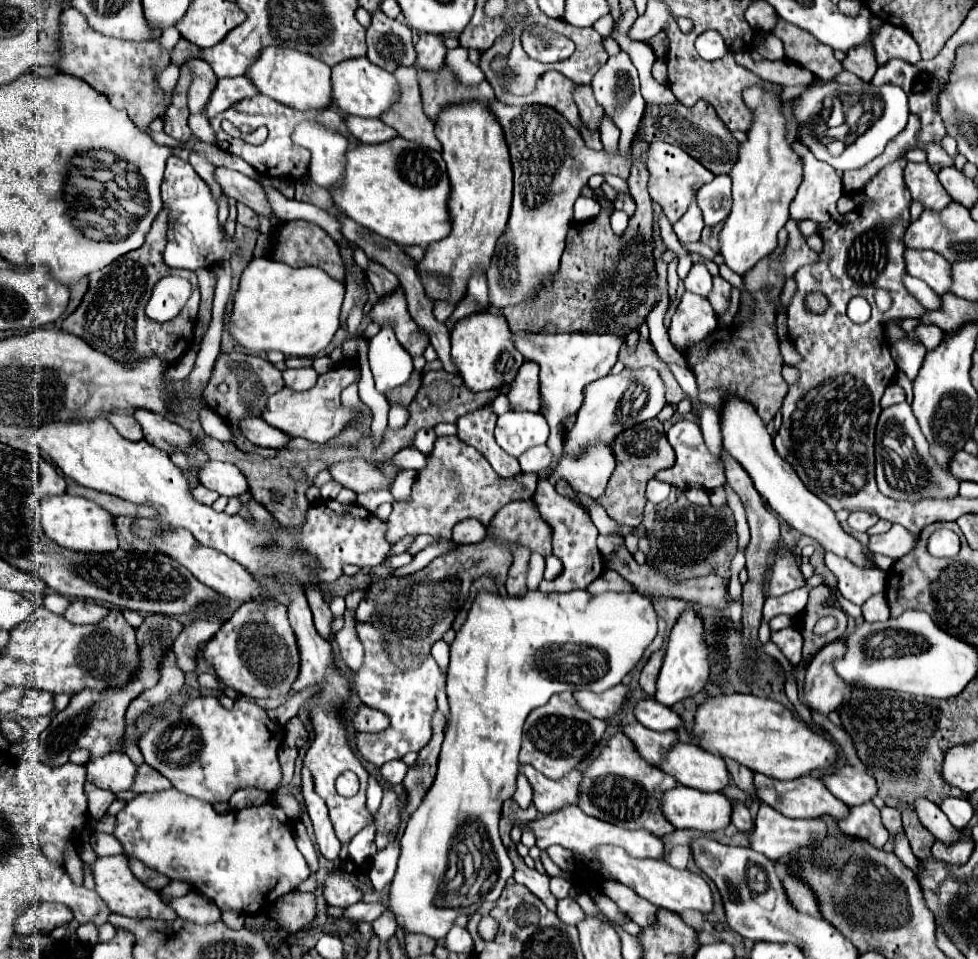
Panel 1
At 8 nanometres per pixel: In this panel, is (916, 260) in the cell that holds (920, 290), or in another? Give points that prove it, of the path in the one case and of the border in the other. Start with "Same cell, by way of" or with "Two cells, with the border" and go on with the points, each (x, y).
Two cells, with the border (907, 274), (910, 274), (912, 277), (921, 279), (922, 281), (925, 281), (936, 293), (938, 293), (938, 295), (941, 295)

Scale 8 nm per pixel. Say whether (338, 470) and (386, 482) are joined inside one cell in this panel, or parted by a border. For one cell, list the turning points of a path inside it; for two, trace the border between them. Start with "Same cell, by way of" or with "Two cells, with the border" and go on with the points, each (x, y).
Same cell, by way of (362, 474)

